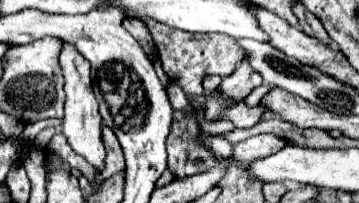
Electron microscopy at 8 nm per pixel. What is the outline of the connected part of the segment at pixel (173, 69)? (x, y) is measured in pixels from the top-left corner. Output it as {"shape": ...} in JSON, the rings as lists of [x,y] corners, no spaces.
{"shape":[[[143,18],[151,30],[151,36],[157,46],[159,60],[163,64],[165,74],[183,88],[187,96],[203,96],[203,78],[217,74],[221,78],[229,76],[237,62],[243,60],[243,50],[235,44],[235,38],[227,34],[189,34],[183,30],[173,30],[169,26],[163,26],[151,18]]]}

